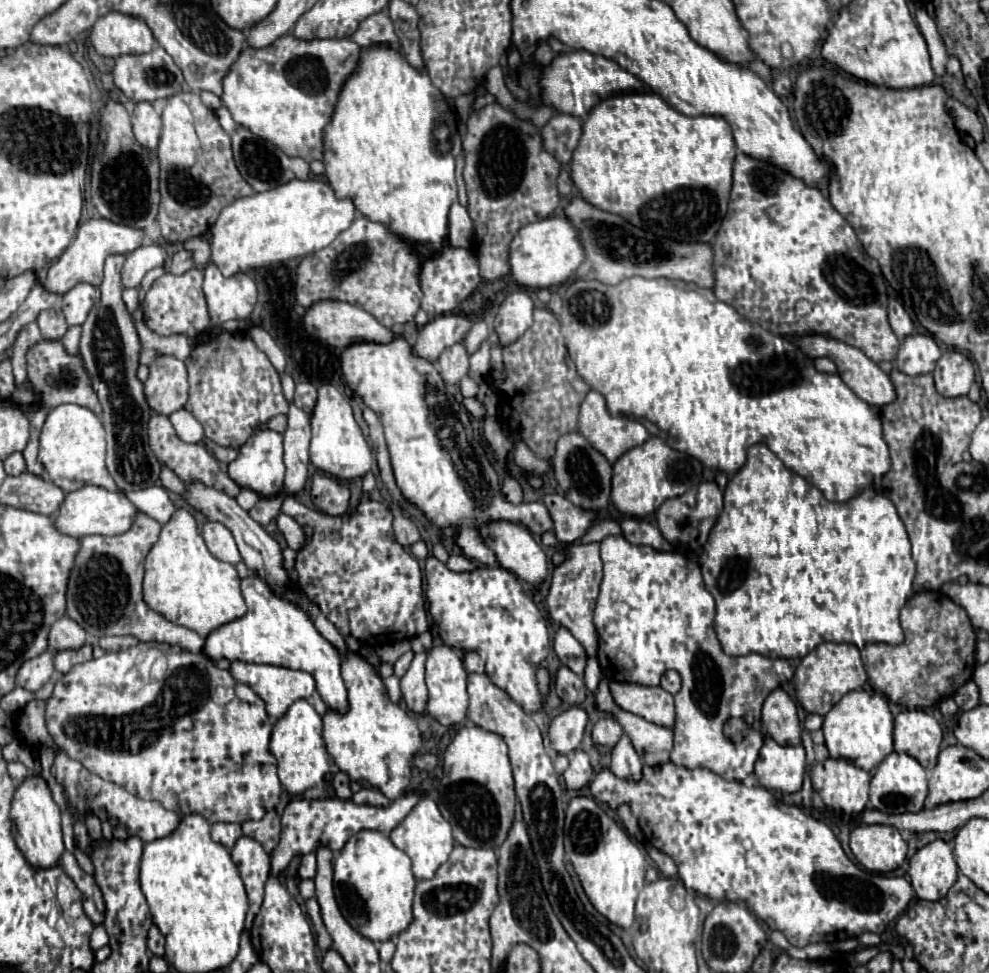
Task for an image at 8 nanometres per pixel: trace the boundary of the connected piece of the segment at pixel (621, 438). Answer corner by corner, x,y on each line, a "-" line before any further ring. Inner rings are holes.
590,391
582,401
578,415
578,431
600,451
612,465
626,449
636,443
632,439
634,421
628,417
612,417
606,409
606,401
598,391

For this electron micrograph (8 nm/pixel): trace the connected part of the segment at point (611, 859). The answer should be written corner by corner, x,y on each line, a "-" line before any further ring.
574,797
566,809
564,849
596,911
608,921
628,929
634,921
634,903
644,887
646,873
646,859
628,833
614,819
610,819
594,799

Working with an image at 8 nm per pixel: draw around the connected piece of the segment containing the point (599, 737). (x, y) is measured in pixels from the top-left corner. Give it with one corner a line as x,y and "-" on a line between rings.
602,717
594,729
592,729
592,739
598,743
598,745
606,745
606,747
614,747
620,737
622,737
622,727
620,723
614,719
614,717

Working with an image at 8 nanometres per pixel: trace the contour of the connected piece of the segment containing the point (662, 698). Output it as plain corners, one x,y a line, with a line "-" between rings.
612,683
614,701
650,723
672,729
674,727
674,697
662,687
644,687
634,683

